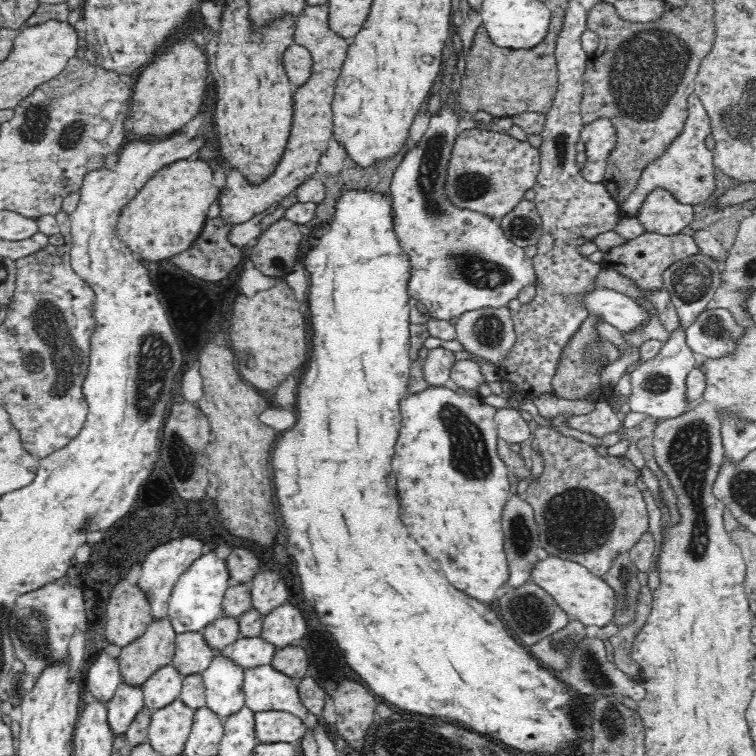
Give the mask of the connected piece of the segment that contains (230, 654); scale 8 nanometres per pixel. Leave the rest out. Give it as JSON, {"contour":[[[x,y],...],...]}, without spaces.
{"contour":[[[259,636],[256,638],[240,637],[222,650],[217,650],[215,656],[223,656],[245,671],[271,664],[275,650],[275,646],[264,642]]]}

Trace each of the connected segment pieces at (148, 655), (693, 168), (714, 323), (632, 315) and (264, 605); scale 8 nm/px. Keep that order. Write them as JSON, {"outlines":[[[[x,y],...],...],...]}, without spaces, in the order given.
{"outlines":[[[[153,620],[141,638],[122,648],[118,666],[123,683],[141,688],[154,672],[168,666],[175,655],[175,636],[171,622]]],[[[692,94],[689,98],[689,111],[690,116],[682,136],[666,150],[665,156],[662,156],[661,159],[654,159],[654,162],[646,167],[646,170],[642,172],[640,182],[638,182],[638,188],[621,205],[628,216],[634,217],[650,192],[654,192],[658,188],[670,193],[674,200],[687,207],[704,204],[716,192],[713,152],[706,147],[706,138],[712,134],[712,125],[700,97],[696,94]]],[[[725,308],[704,310],[686,328],[685,341],[690,350],[705,359],[720,360],[734,354],[740,348],[740,338],[746,334],[746,327],[736,321],[732,311]]],[[[612,288],[594,290],[586,296],[586,307],[589,308],[590,314],[602,315],[605,322],[622,334],[632,334],[634,330],[640,330],[652,320],[652,313],[646,305],[640,305],[636,299]]],[[[271,570],[260,572],[257,576],[251,581],[251,608],[258,614],[266,616],[274,610],[282,606],[282,604],[287,604],[288,589],[285,585],[284,580],[281,576]]]]}

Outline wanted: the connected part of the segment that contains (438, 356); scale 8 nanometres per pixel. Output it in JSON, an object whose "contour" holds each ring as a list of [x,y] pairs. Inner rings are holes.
{"contour":[[[444,347],[430,349],[422,363],[423,378],[430,387],[449,386],[455,353]]]}

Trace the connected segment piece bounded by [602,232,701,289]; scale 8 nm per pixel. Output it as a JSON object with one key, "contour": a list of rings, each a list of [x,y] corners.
{"contour":[[[644,233],[638,238],[633,238],[624,246],[610,248],[603,258],[604,268],[614,269],[630,278],[634,279],[635,286],[642,289],[662,289],[662,273],[674,262],[688,258],[700,253],[698,241],[692,234],[678,233],[665,235],[662,233]]]}

